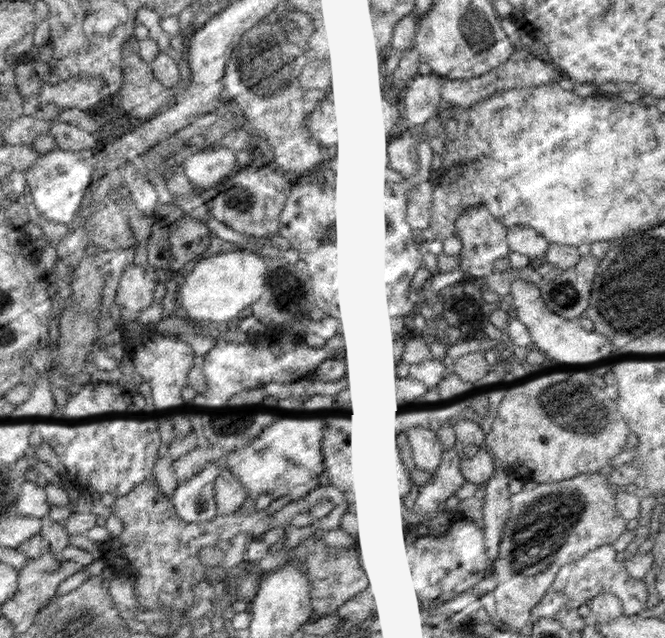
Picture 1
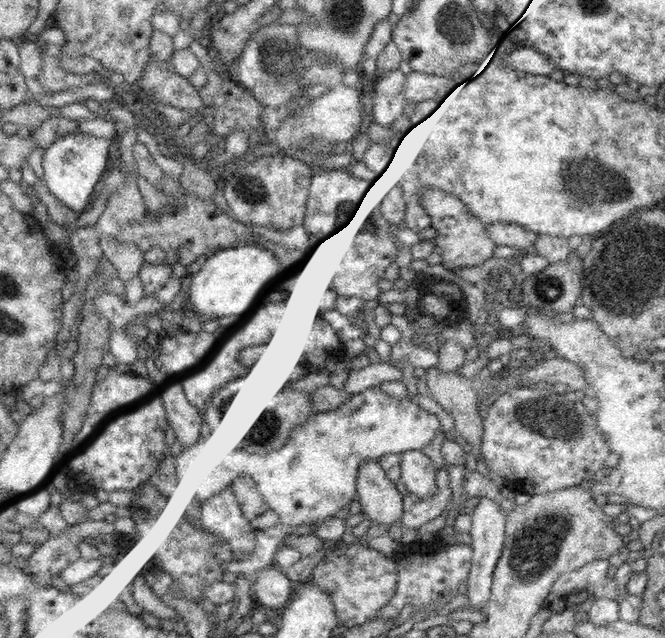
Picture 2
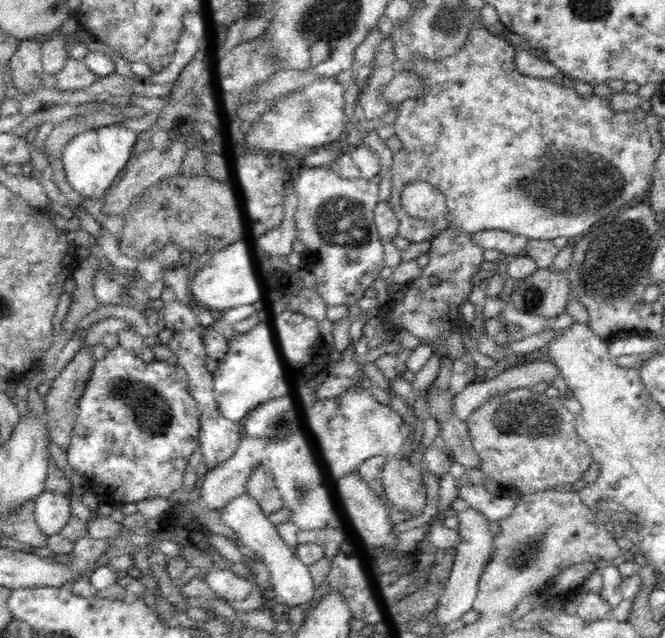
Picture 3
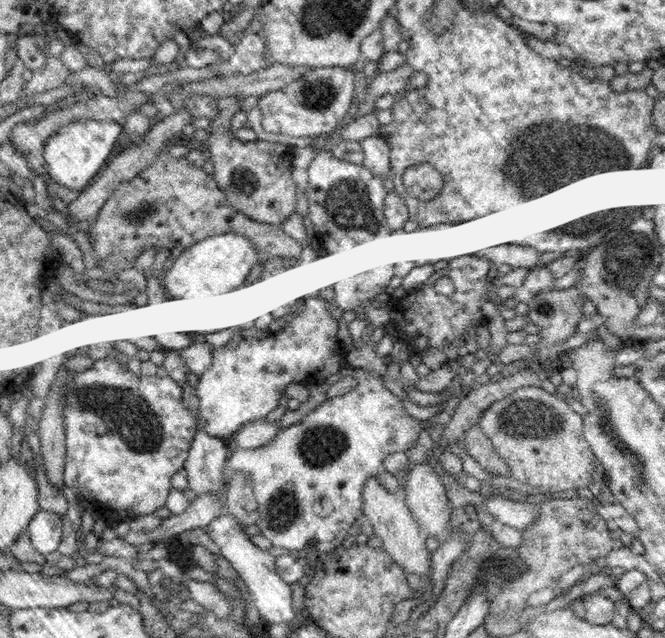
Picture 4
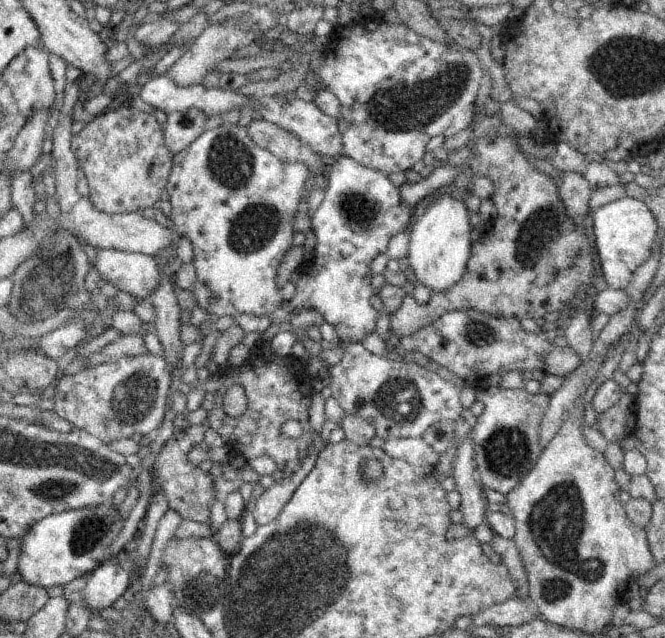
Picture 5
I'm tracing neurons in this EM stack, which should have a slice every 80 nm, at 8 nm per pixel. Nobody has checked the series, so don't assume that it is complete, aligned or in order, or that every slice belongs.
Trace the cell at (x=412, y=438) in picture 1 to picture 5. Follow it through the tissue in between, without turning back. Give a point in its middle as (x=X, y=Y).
(x=139, y=274)

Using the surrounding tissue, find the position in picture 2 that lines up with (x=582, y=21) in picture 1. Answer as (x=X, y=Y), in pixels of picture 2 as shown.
(x=567, y=11)

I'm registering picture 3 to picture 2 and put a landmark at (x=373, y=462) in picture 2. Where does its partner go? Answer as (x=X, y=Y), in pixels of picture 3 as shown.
(x=349, y=467)

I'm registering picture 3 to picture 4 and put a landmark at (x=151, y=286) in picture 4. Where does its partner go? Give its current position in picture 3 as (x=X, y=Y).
(x=170, y=295)

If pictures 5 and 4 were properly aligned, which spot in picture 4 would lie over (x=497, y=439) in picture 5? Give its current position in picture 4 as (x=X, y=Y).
(x=312, y=108)

